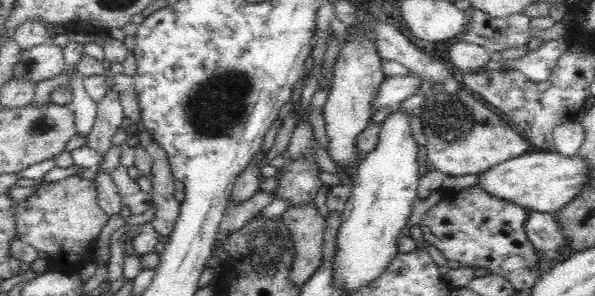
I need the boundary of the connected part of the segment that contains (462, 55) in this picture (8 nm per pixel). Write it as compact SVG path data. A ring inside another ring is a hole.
M457 42L446 49L446 57L453 65L455 74L465 72L480 72L490 61L490 52L484 48Z

